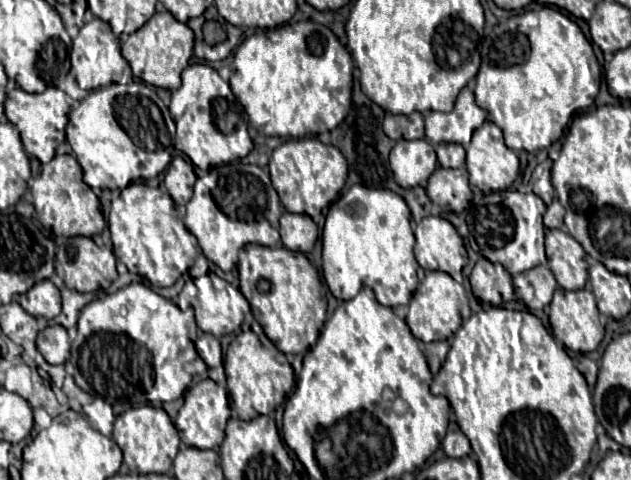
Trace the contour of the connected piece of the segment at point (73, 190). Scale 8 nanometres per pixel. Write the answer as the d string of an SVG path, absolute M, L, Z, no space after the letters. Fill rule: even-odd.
M56 155L42 167L42 173L32 181L30 191L34 195L34 207L42 226L55 236L92 237L101 233L106 221L98 196L82 181L82 167L72 155Z

